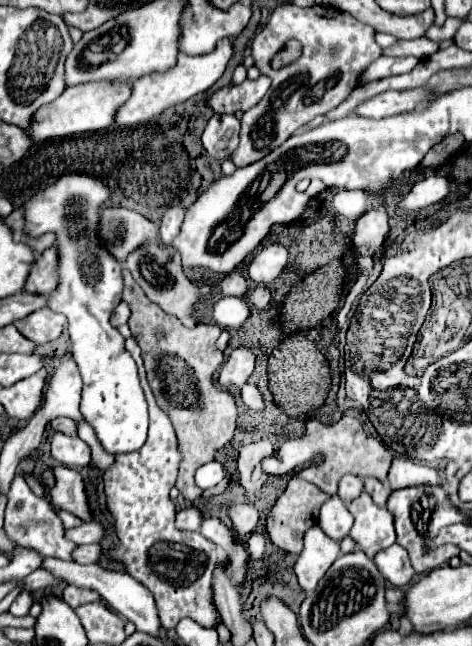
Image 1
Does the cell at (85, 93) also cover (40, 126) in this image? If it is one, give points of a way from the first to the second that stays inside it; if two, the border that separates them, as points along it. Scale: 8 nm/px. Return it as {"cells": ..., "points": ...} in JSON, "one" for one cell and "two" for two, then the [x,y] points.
{"cells":"one","points":[[62,115]]}

